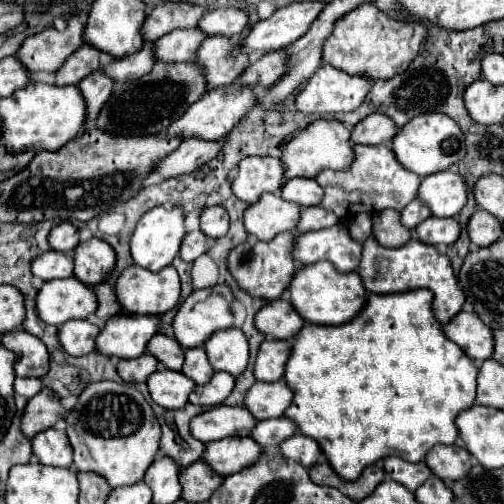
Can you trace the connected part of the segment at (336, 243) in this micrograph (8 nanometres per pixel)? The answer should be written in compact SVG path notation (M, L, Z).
M343 224L333 228L307 232L297 238L295 260L299 264L315 264L329 260L339 272L353 272L361 262L363 244L349 236L349 230Z

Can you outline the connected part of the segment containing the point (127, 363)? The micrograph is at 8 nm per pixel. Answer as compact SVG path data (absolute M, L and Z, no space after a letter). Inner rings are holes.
M145 352L139 358L119 360L117 370L125 382L145 382L157 370L157 358L153 358L149 352Z

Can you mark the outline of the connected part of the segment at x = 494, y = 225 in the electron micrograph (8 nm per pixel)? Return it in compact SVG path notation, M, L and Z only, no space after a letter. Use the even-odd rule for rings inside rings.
M477 210L469 220L469 238L477 246L489 246L503 236L503 222L485 210Z

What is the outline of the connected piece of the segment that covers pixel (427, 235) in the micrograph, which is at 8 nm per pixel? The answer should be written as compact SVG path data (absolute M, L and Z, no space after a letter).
M427 218L415 228L421 242L427 244L453 244L461 234L461 224L455 218Z

